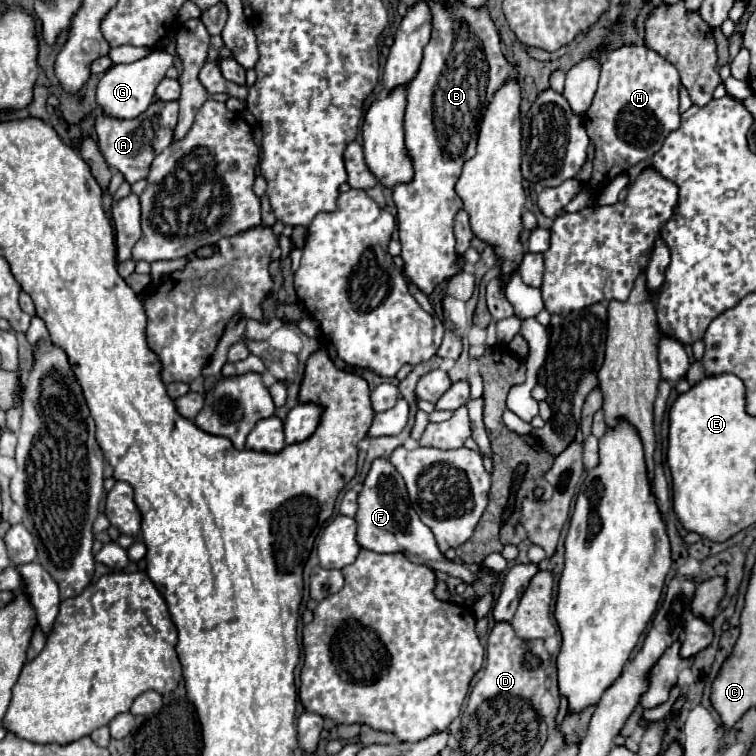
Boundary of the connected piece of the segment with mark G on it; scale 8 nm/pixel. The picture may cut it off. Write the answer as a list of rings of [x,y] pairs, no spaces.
[[[153,51],[149,57],[129,65],[113,65],[97,85],[97,105],[103,109],[105,115],[115,119],[139,117],[153,103],[155,89],[171,65],[173,65],[173,55],[169,55],[167,51]]]

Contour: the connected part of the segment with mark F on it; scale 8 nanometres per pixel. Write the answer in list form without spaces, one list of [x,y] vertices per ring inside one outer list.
[[[375,459],[371,465],[371,471],[363,483],[363,489],[357,499],[357,543],[363,549],[375,551],[375,553],[403,553],[407,559],[419,565],[427,565],[435,571],[443,571],[451,577],[459,577],[465,583],[475,583],[479,577],[477,573],[469,571],[463,563],[455,563],[445,559],[445,555],[439,551],[433,531],[419,519],[415,509],[411,507],[403,477],[395,471],[395,467],[389,463],[389,459]]]

